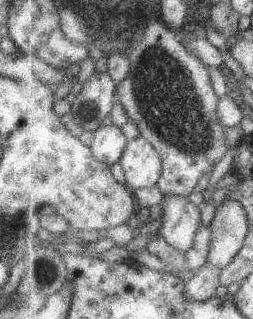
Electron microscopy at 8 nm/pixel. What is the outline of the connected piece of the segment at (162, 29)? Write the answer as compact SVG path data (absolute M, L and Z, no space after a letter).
M154 16L149 17L141 40L132 47L129 56L132 60L131 75L118 84L118 101L125 106L132 121L138 124L142 137L147 138L163 158L164 174L159 185L163 193L166 196L191 196L199 180L211 174L229 148L233 148L227 144L226 126L221 124L217 114L221 98L211 82L211 67L187 48L181 35L173 31L163 18L158 20Z

